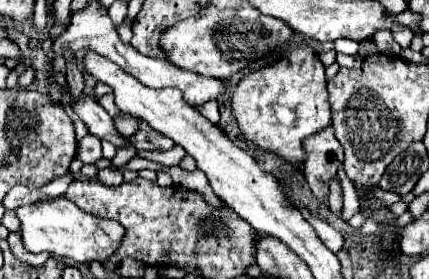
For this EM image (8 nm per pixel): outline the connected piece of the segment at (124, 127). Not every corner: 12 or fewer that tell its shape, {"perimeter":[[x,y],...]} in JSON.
{"perimeter":[[118,113],[114,127],[118,133],[132,137],[138,131],[140,119],[130,113]]}

